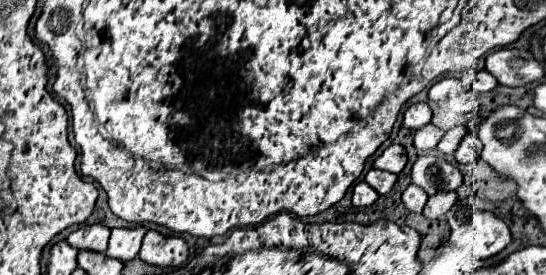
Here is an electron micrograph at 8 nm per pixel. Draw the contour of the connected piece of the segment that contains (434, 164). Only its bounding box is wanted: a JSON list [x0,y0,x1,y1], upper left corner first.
[411,156,463,196]

